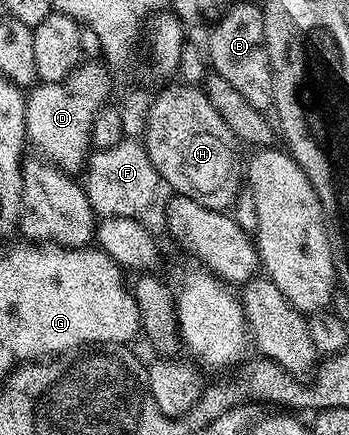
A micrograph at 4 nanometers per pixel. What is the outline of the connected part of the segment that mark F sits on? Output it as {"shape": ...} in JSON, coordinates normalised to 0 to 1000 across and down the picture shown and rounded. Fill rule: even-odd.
{"shape":[[[384,317],[344,322],[335,336],[272,343],[252,361],[238,411],[249,460],[264,487],[298,503],[304,499],[395,501],[438,464],[453,428],[461,425],[458,402],[441,391],[438,375],[404,324]]]}

